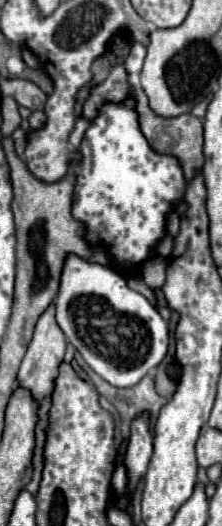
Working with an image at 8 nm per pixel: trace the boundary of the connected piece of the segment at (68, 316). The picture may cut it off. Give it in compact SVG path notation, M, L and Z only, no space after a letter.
M69 255L61 275L59 295L55 299L57 305L57 323L67 335L67 341L81 353L87 365L109 381L115 387L133 387L137 385L151 369L155 369L165 353L169 343L169 329L167 323L161 319L157 309L137 291L133 291L125 277L113 269L99 267L97 263L87 263L77 255Z

